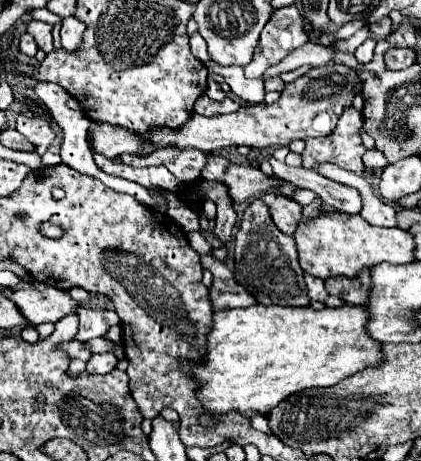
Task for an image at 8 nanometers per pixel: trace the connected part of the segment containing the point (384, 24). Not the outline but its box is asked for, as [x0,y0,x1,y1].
[370,18,392,38]

